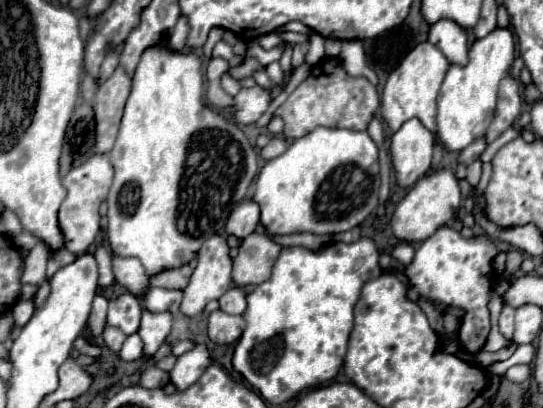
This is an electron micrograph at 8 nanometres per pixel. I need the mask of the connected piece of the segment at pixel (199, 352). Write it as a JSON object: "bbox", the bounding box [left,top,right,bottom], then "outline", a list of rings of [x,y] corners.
{"bbox":[170,344,210,392],"outline":[[[196,344],[194,350],[190,350],[178,358],[176,366],[170,372],[170,382],[176,386],[178,392],[184,392],[202,376],[202,372],[208,366],[210,366],[210,356],[208,356],[206,346]]]}

